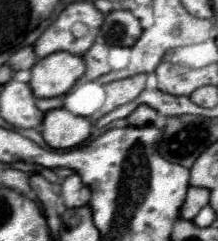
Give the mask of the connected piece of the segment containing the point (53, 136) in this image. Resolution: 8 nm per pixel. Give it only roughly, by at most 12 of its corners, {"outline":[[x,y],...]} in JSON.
{"outline":[[52,109],[42,135],[52,149],[72,149],[90,137],[92,123]]}

